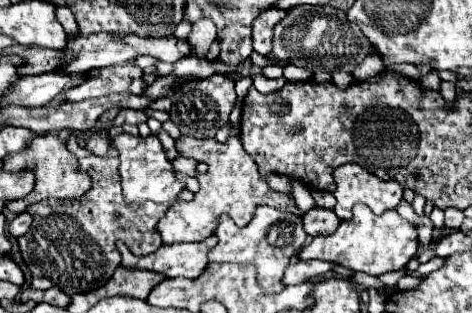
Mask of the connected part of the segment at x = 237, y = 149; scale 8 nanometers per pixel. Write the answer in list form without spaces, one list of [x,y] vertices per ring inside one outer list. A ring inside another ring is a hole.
[[[180,135],[180,139],[176,139],[176,147],[184,157],[192,157],[192,159],[208,165],[206,179],[208,179],[208,187],[212,187],[212,191],[200,188],[192,201],[176,201],[172,205],[172,209],[158,223],[158,231],[162,235],[164,245],[204,241],[206,237],[210,237],[216,231],[218,217],[224,213],[230,215],[238,227],[242,227],[254,217],[254,211],[260,205],[268,205],[278,211],[290,211],[290,213],[296,211],[296,203],[290,195],[274,191],[260,177],[258,165],[244,151],[240,137],[230,137],[226,143],[218,143],[216,139],[194,139],[194,137]],[[198,141],[200,141],[200,145],[198,145]],[[202,141],[204,141],[204,145],[202,145]]]

